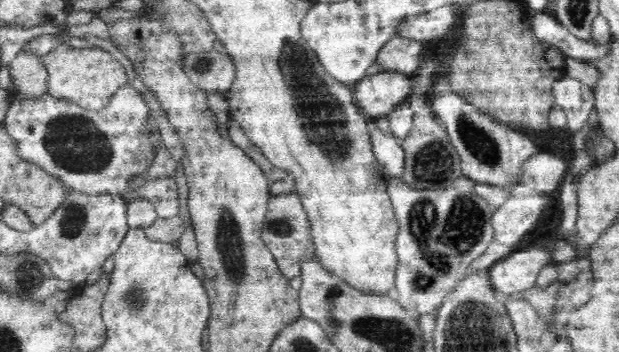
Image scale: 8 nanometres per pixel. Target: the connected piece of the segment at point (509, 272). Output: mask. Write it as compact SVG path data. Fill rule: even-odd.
M541 248L527 252L513 252L490 266L488 277L492 287L501 297L518 295L522 290L533 288L539 271L552 264L551 254Z

